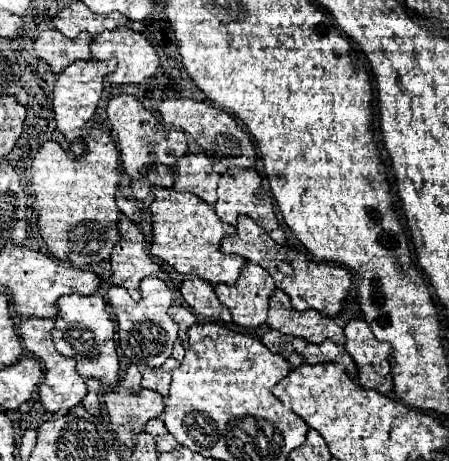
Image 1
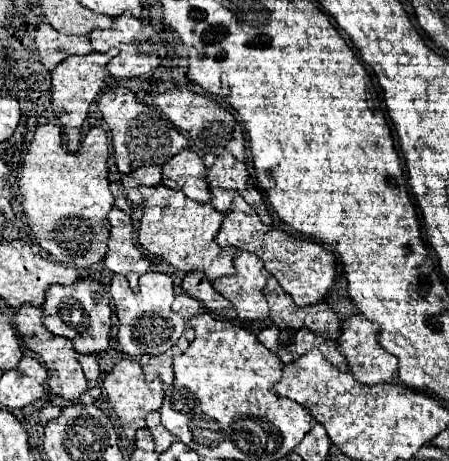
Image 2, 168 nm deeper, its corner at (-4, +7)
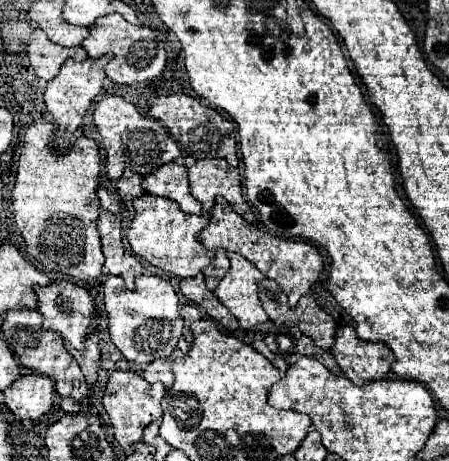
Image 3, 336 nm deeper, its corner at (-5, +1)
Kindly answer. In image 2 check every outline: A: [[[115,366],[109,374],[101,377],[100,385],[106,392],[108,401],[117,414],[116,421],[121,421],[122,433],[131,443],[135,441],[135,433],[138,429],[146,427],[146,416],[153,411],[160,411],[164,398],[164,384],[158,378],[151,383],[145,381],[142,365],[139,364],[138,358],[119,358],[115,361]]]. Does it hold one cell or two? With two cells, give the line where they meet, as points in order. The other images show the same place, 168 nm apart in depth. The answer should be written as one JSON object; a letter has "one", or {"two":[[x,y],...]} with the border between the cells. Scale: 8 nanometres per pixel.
{"A":"one"}

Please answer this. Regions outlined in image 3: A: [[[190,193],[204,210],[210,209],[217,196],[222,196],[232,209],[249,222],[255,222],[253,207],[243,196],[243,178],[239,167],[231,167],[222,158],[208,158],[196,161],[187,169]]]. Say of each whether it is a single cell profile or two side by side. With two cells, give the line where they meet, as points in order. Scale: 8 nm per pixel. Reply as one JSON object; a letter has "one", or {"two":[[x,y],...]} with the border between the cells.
{"A":"one"}

